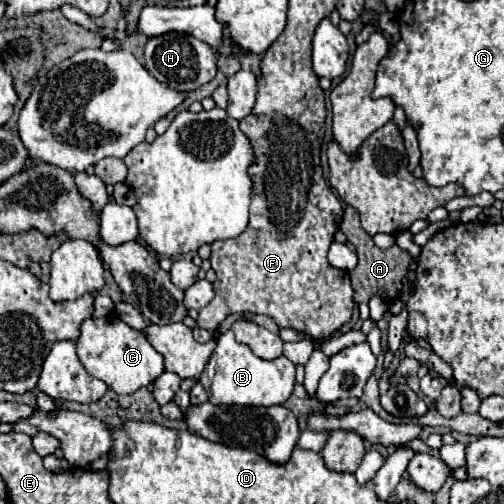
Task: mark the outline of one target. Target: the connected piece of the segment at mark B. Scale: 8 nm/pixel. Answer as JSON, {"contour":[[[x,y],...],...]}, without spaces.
{"contour":[[[225,331],[213,351],[217,357],[215,377],[207,387],[209,401],[213,405],[251,405],[251,407],[271,407],[281,405],[289,399],[295,387],[295,365],[287,357],[277,357],[265,361],[257,357],[245,343],[235,341],[233,331]]]}

